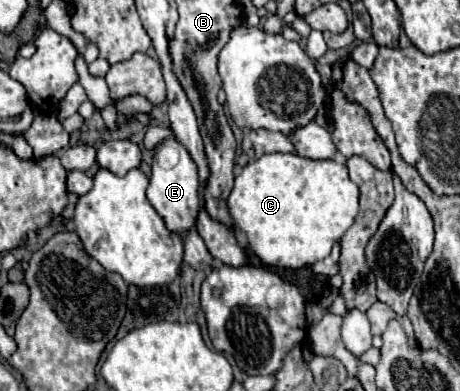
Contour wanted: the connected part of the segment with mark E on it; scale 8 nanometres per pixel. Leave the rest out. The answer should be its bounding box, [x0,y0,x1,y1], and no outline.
[148,141,200,235]

